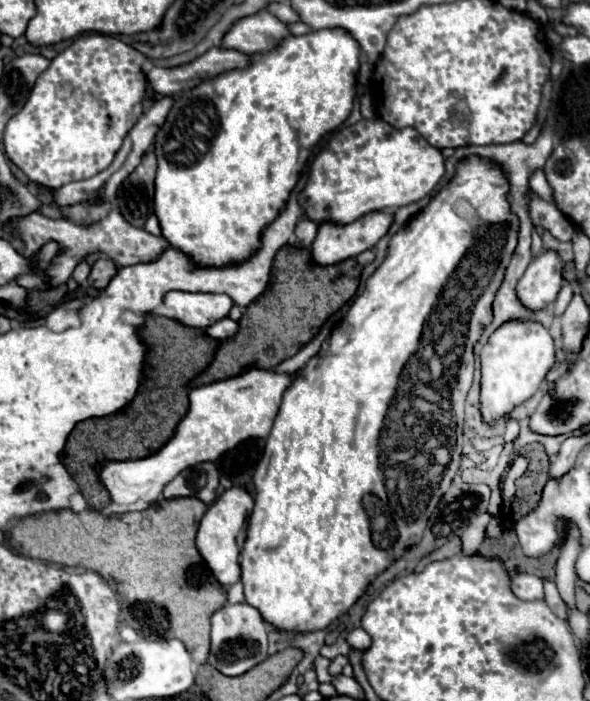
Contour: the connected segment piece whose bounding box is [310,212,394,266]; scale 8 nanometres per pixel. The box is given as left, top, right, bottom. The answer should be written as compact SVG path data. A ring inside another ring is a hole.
M368 212L366 216L362 216L362 220L354 220L354 224L320 224L318 226L318 236L312 242L312 258L322 264L338 264L346 258L358 256L364 250L370 250L376 246L376 242L390 230L394 222L394 214L392 212Z

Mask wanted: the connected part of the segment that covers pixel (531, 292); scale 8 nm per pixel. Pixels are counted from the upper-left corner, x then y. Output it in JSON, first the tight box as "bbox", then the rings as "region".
{"bbox":[516,250,564,310],"region":[[[544,250],[536,256],[516,286],[520,302],[532,310],[550,306],[564,284],[562,268],[564,262],[554,250]]]}

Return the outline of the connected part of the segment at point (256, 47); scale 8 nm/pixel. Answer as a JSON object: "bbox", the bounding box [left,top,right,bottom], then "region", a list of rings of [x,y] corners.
{"bbox":[222,10,292,54],"region":[[[262,10],[254,16],[238,20],[224,36],[222,48],[234,48],[246,54],[270,52],[270,48],[274,48],[274,44],[286,36],[292,36],[288,24],[278,20],[268,10]]]}

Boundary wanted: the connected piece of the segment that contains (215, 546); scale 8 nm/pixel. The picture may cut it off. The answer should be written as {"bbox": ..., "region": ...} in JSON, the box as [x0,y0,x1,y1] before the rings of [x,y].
{"bbox":[198,486,254,586],"region":[[[234,486],[234,488],[226,490],[222,496],[218,496],[218,500],[206,510],[206,514],[200,520],[198,550],[222,586],[228,586],[228,584],[234,584],[240,580],[238,556],[242,550],[244,528],[252,514],[252,508],[254,508],[254,498],[246,492],[246,488]]]}

